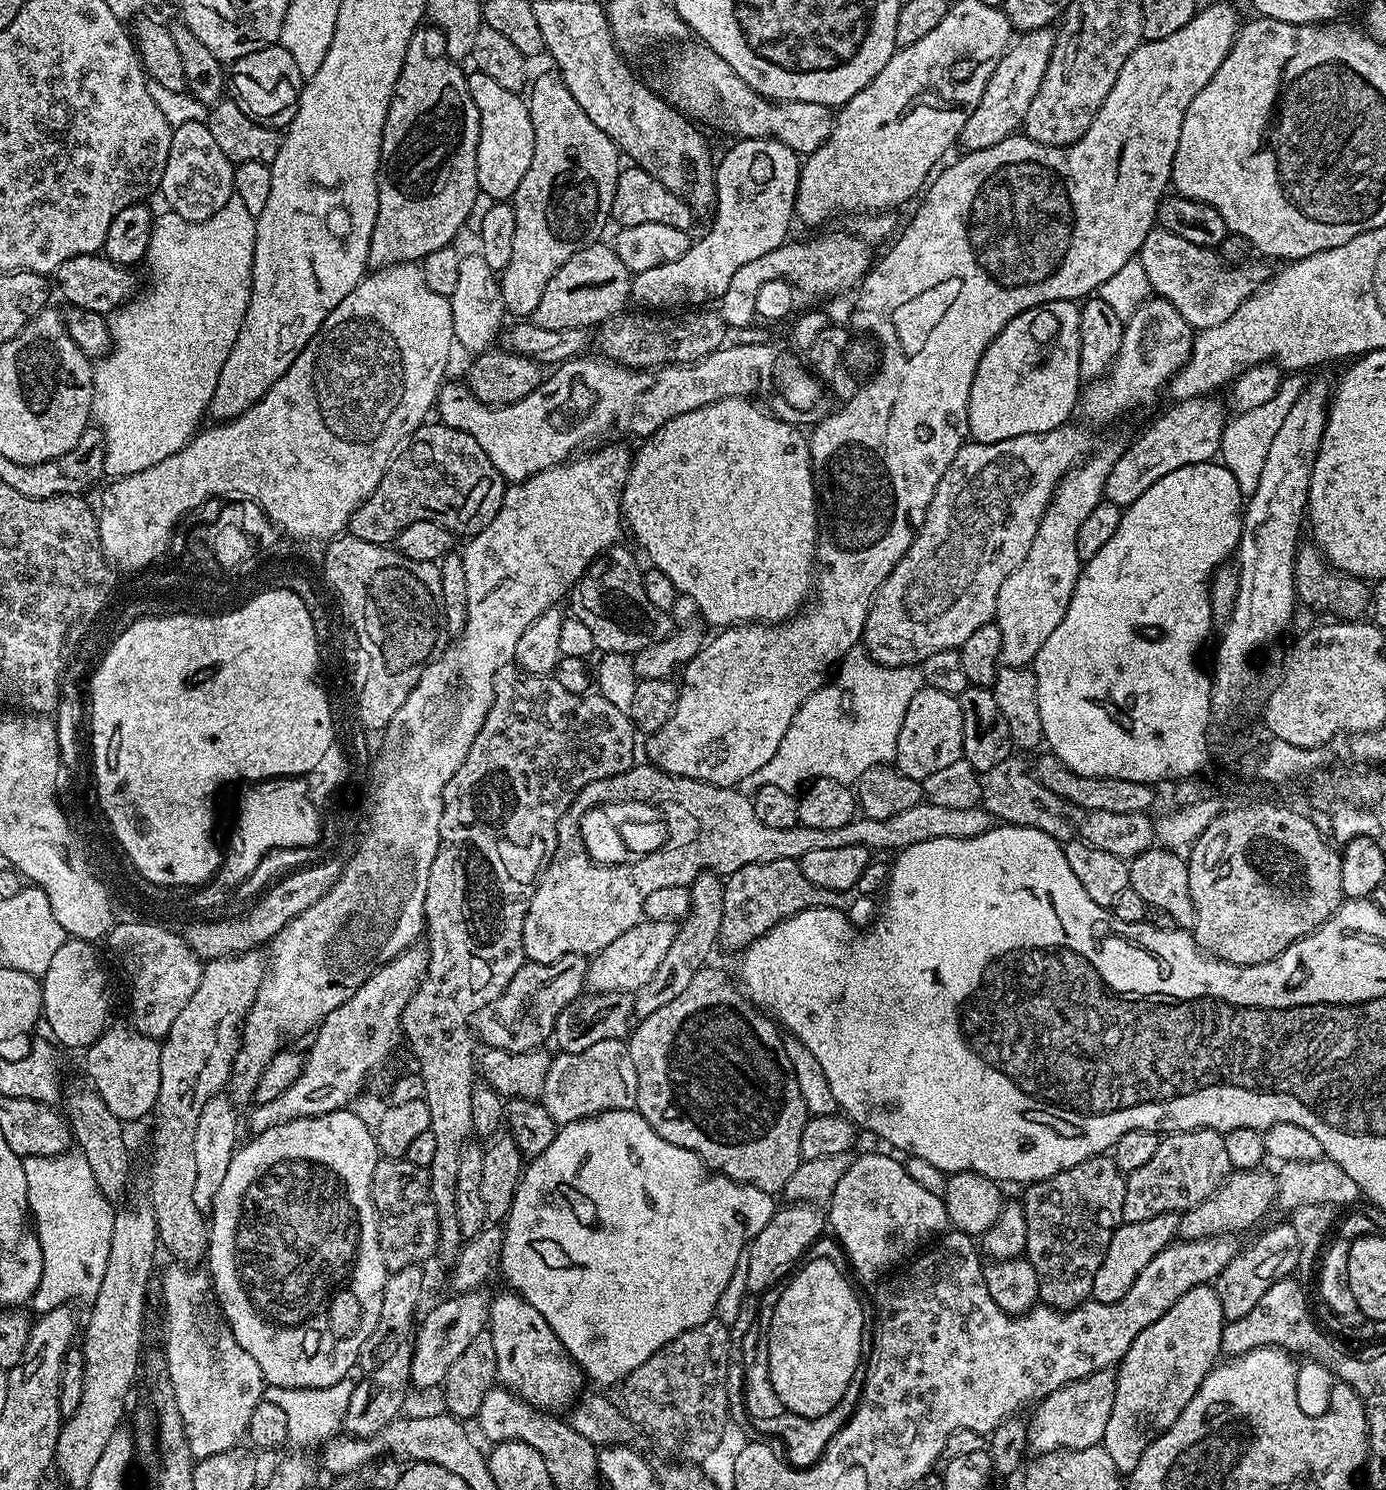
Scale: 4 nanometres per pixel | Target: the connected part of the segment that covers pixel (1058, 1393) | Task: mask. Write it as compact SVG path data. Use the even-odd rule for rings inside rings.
M1105 1370L1070 1382L1045 1396L1035 1405L1036 1413L1030 1416L1027 1447L1036 1454L1097 1447L1106 1434L1106 1422L1110 1422L1115 1385L1115 1371Z

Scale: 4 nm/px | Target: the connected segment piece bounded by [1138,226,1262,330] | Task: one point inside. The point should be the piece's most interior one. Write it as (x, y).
(1205, 290)

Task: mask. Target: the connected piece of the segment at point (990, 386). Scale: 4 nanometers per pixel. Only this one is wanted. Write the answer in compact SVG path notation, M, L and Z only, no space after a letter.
M1070 300L1039 304L1015 316L982 354L970 386L968 431L977 444L1002 442L1022 434L1042 434L1069 423L1081 396L1080 309Z

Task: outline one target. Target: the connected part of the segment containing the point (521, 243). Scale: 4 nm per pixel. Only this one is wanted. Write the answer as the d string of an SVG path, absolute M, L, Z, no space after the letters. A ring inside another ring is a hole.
M559 75L540 76L531 81L530 92L532 88L532 96L527 97L528 109L530 110L530 120L534 122L534 158L530 162L530 170L526 170L526 175L523 176L522 182L518 182L518 190L512 196L510 201L514 208L514 218L516 225L514 226L514 255L510 257L510 266L506 266L504 272L499 273L500 281L500 296L504 300L504 307L509 313L512 312L516 318L531 317L533 310L538 306L538 302L542 302L542 294L546 294L546 282L550 282L550 278L554 278L554 274L566 263L572 255L578 250L582 250L588 244L595 244L601 239L600 236L604 232L604 227L610 224L612 215L612 203L614 202L614 190L616 183L622 171L622 153L617 148L615 142L611 140L606 133L598 126L594 126L594 122L590 120L586 114L586 110L582 110L582 106L578 106L578 102L574 98L574 94L570 94L570 90L564 85L563 79Z

